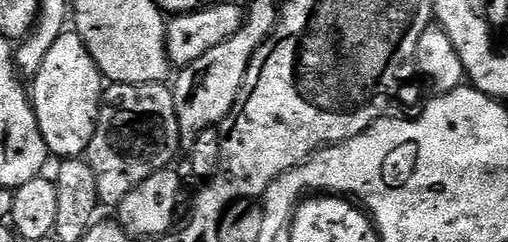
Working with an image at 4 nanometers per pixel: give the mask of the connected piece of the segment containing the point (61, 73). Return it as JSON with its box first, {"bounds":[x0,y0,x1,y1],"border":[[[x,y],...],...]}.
{"bounds":[30,32,106,160],"border":[[[66,32],[54,40],[54,48],[46,52],[46,60],[42,60],[42,68],[38,68],[33,82],[36,83],[30,86],[32,106],[49,153],[55,157],[57,154],[60,160],[81,157],[96,131],[106,79],[79,34]]]}

